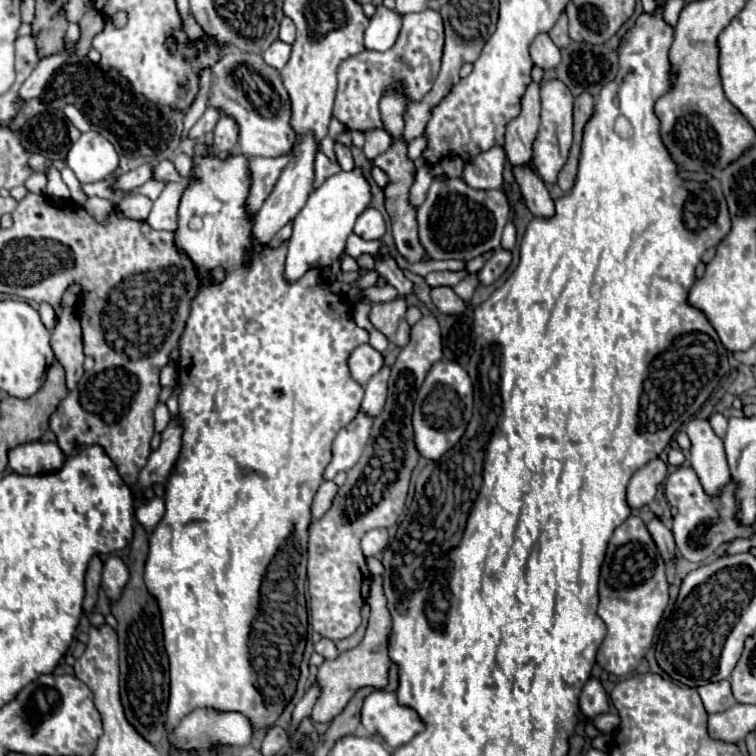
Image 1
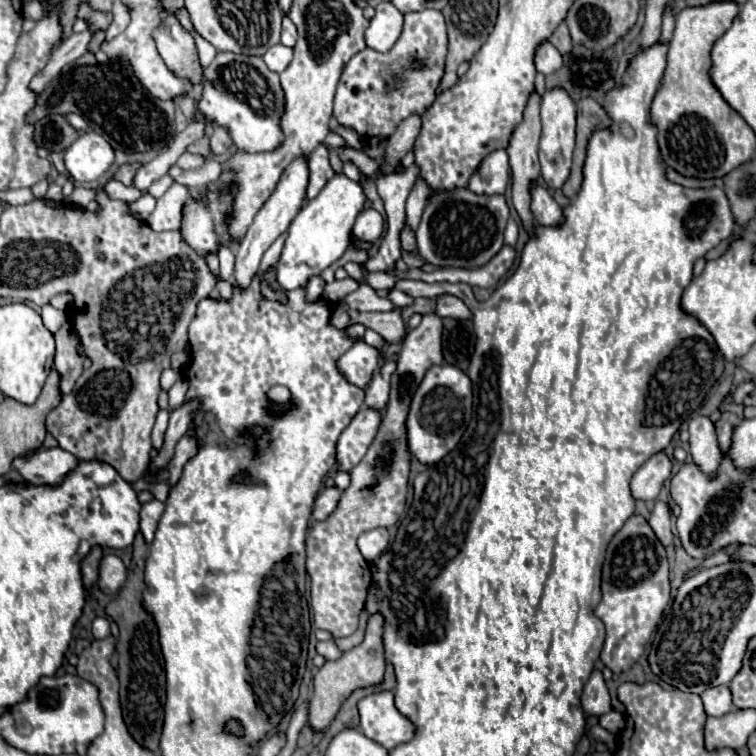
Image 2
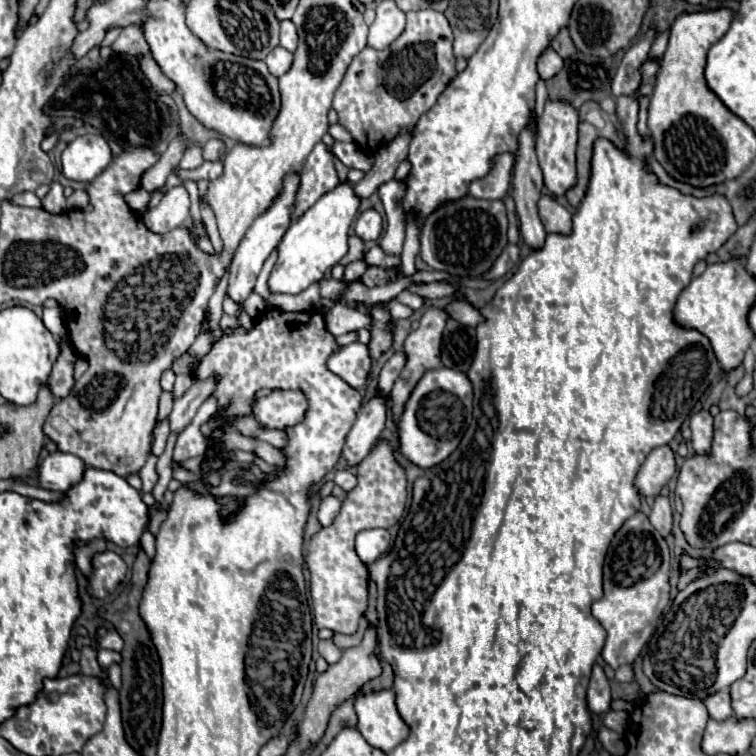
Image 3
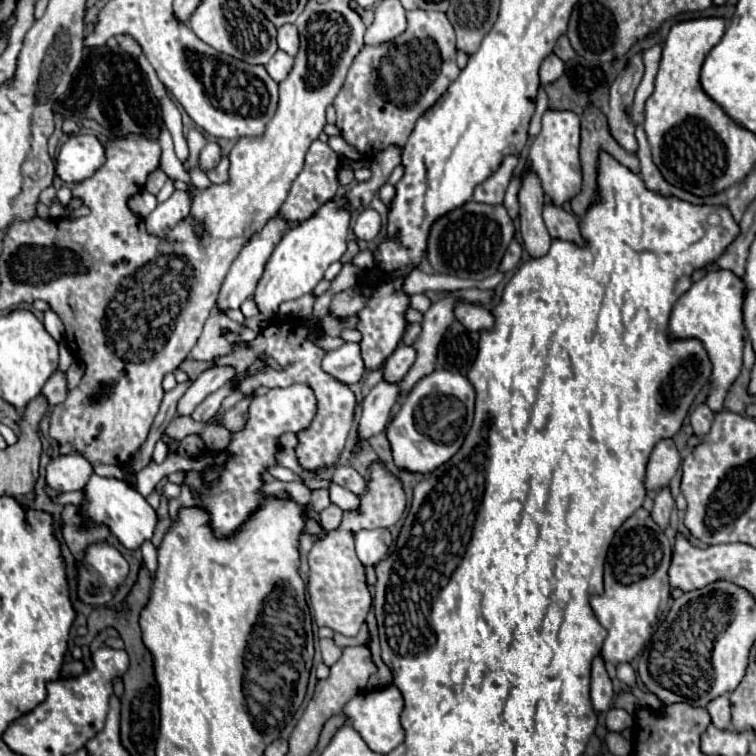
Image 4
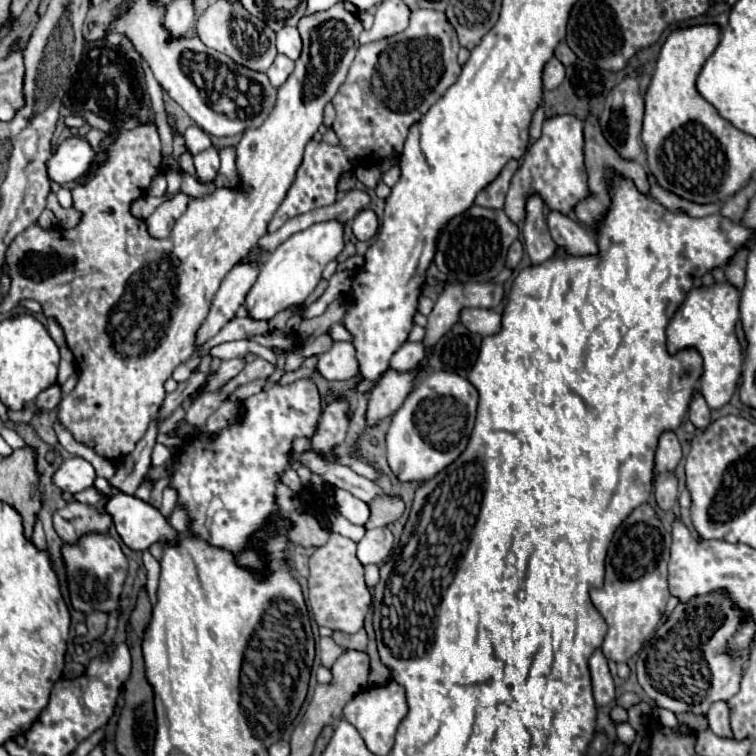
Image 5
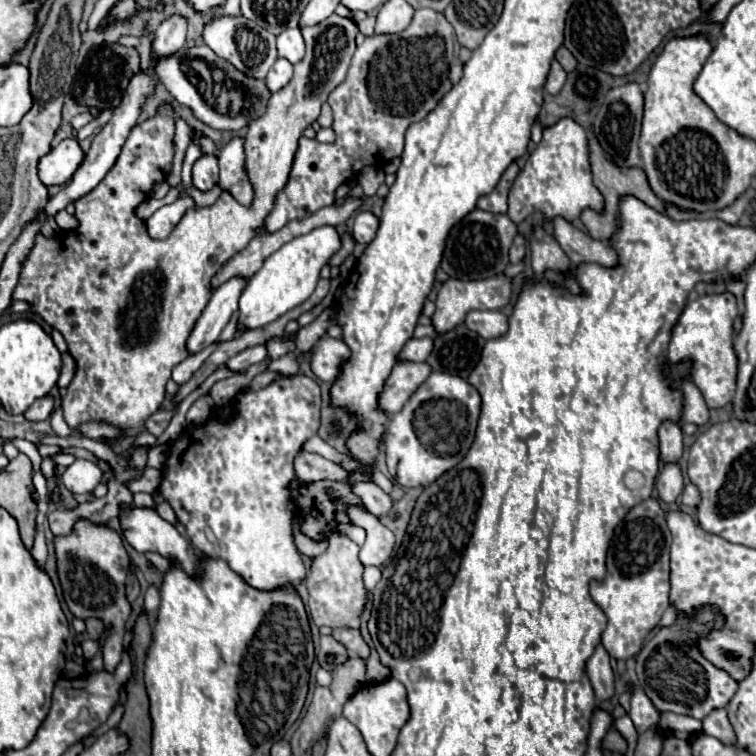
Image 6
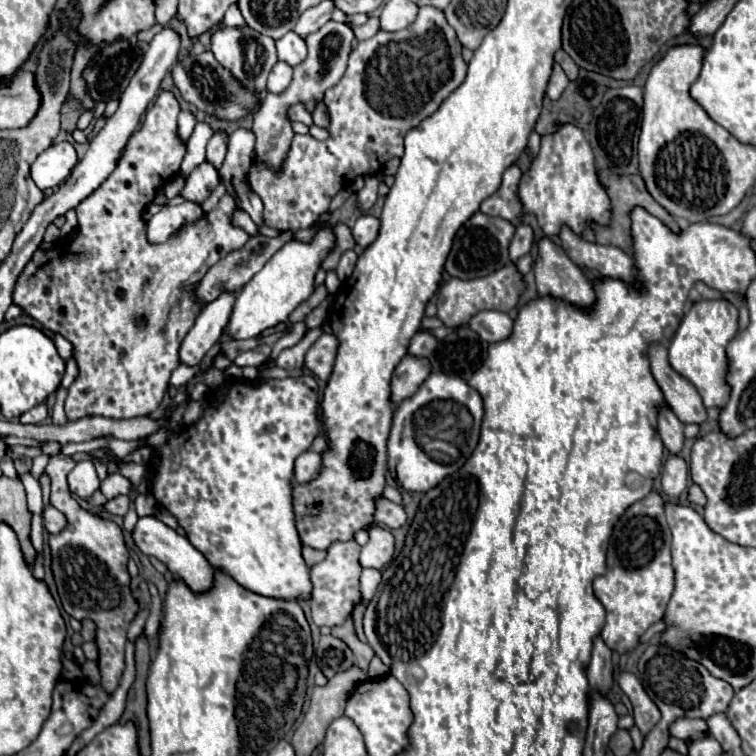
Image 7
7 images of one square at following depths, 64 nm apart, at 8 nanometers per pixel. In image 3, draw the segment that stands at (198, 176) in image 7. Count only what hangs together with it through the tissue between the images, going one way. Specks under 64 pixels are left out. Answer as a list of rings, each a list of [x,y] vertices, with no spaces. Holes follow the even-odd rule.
[[[218,138],[208,140],[208,142],[204,144],[204,148],[202,148],[202,156],[204,156],[206,162],[216,162],[216,160],[220,160],[224,152],[226,152],[226,146],[224,146],[224,142],[218,140]]]

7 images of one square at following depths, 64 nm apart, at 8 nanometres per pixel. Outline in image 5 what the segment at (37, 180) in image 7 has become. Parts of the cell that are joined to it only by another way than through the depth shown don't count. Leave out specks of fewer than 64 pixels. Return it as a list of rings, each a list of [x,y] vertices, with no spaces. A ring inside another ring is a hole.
[[[78,136],[66,138],[46,162],[46,174],[52,182],[68,184],[76,182],[92,164],[94,150],[92,146]]]

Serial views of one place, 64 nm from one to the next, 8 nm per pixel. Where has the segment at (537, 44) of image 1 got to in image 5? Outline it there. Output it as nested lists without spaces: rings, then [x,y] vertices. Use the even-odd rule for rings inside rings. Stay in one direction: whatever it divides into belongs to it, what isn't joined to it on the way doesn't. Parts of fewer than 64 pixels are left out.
[[[556,58],[548,60],[548,64],[544,68],[544,88],[546,90],[554,90],[554,88],[558,88],[562,84],[562,80],[564,80],[562,62],[558,62]]]

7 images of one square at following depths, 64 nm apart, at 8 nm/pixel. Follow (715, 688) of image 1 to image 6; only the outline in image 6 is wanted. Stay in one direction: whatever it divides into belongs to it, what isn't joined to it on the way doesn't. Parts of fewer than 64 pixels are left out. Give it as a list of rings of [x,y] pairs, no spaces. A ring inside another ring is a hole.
[[[720,708],[716,712],[710,712],[704,720],[704,732],[718,738],[722,744],[726,746],[734,746],[736,744],[736,732],[732,728],[732,724],[728,722],[728,716],[726,716],[726,710]]]

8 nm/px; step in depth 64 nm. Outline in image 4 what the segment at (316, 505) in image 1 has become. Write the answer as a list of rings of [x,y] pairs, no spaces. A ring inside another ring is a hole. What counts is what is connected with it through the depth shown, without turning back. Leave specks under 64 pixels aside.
[[[330,504],[330,506],[320,514],[320,522],[322,522],[322,526],[324,526],[326,530],[336,530],[336,528],[342,524],[342,512],[340,512],[334,504]]]

